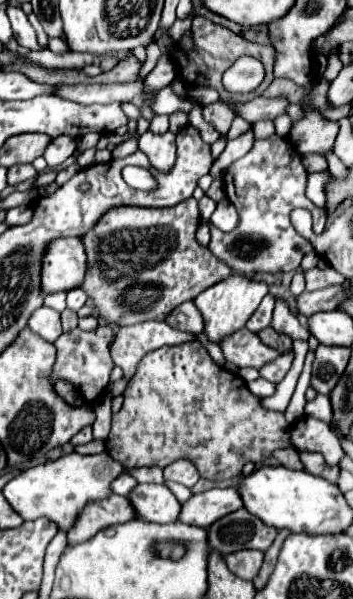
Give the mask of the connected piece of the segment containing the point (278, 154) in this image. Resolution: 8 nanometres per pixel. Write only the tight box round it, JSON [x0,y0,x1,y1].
[208,137,328,275]

